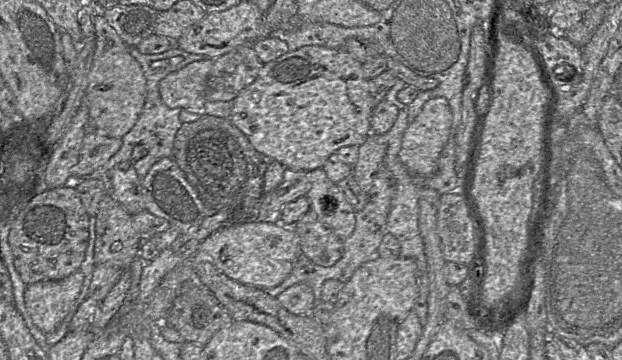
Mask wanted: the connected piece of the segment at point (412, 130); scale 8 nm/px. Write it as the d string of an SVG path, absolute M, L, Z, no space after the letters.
M443 97L432 98L424 104L416 119L407 127L399 152L399 159L414 179L426 179L437 171L437 160L448 141L452 126L452 112Z

